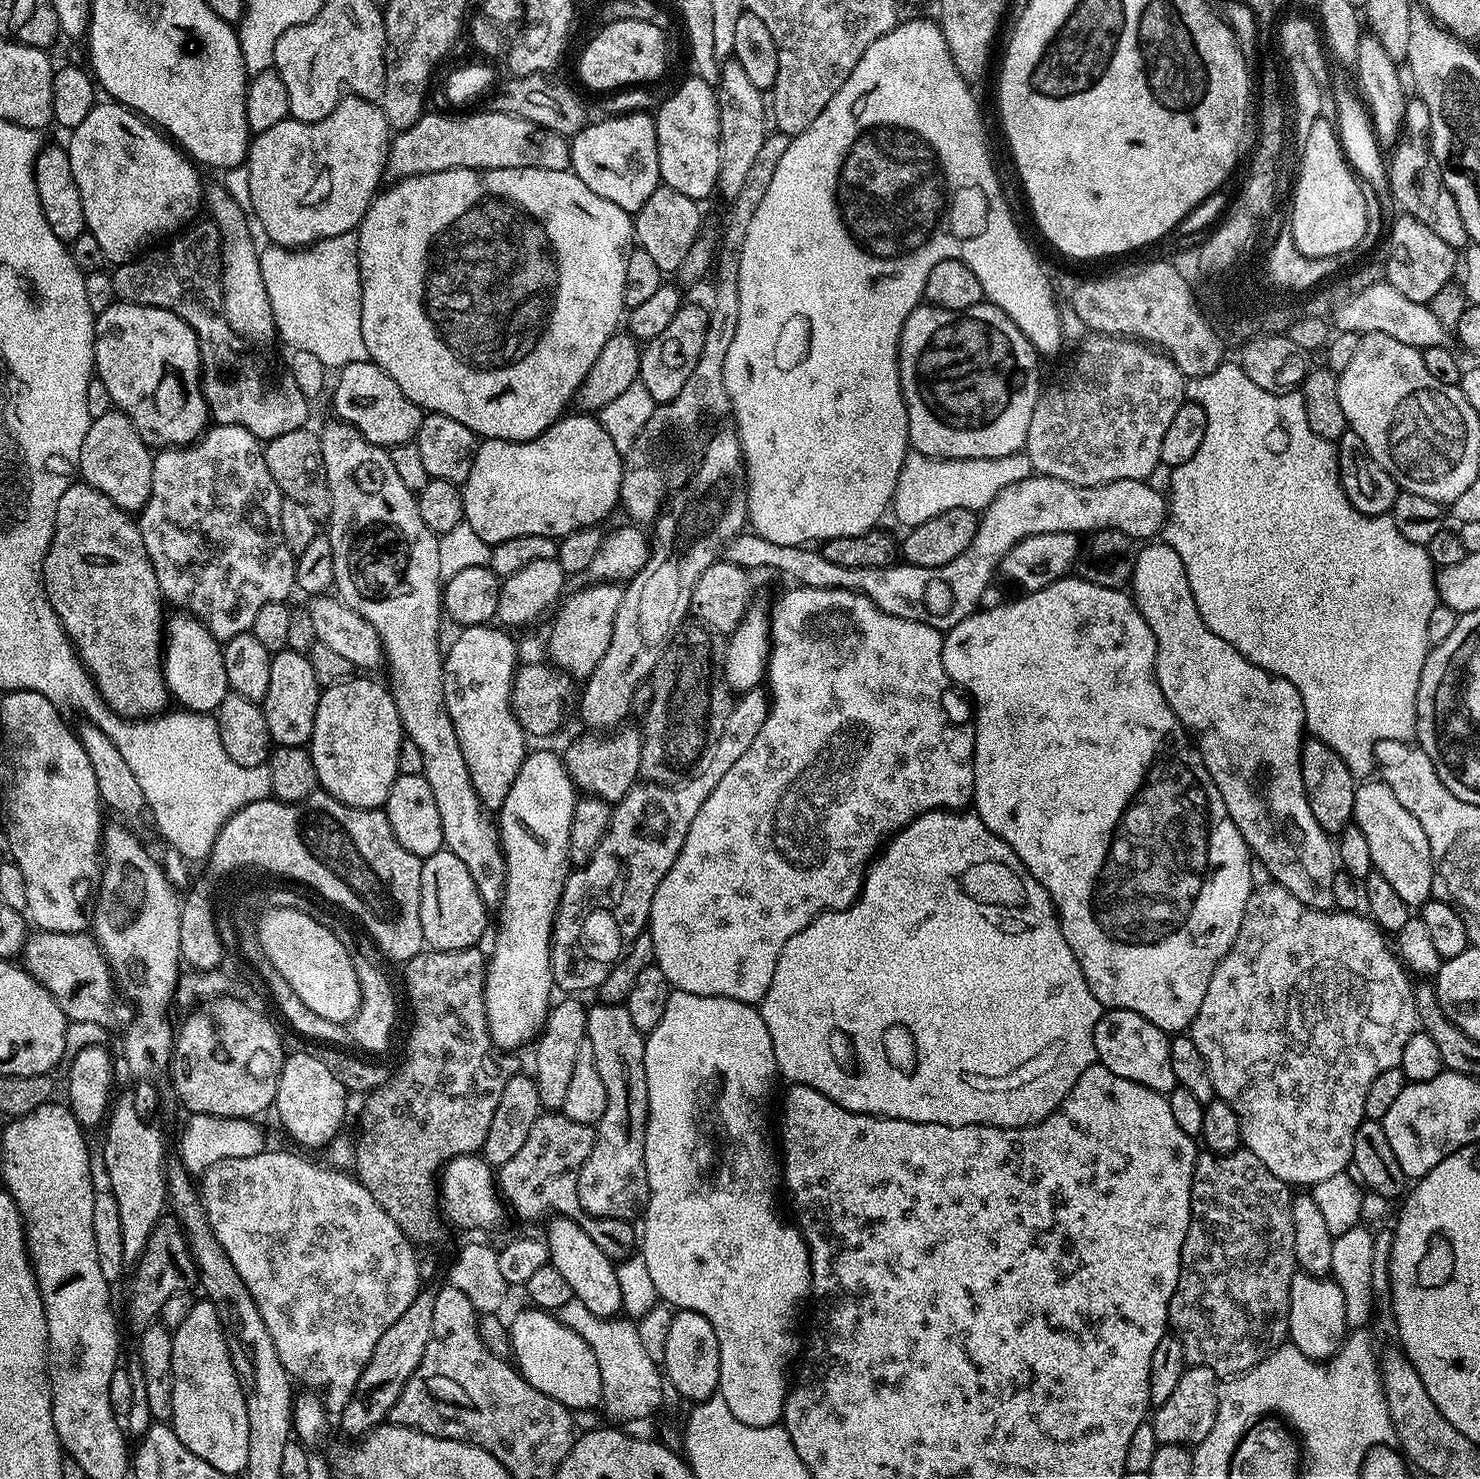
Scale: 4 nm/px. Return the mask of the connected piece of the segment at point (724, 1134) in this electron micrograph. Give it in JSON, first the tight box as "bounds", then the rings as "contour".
{"bounds":[642,990,812,1428],"contour":[[[672,990],[668,993],[666,1014],[662,1014],[662,1022],[658,1022],[658,1026],[654,1026],[654,1030],[647,1033],[644,1042],[644,1069],[648,1083],[648,1125],[644,1139],[648,1206],[642,1213],[642,1253],[646,1267],[650,1270],[650,1279],[656,1287],[657,1297],[665,1305],[676,1310],[702,1314],[702,1318],[706,1318],[706,1322],[714,1326],[720,1351],[718,1394],[726,1402],[730,1414],[734,1414],[734,1418],[738,1418],[738,1422],[746,1426],[770,1428],[779,1425],[784,1415],[784,1400],[790,1387],[788,1363],[796,1352],[796,1311],[804,1299],[809,1299],[812,1271],[808,1247],[799,1227],[791,1223],[788,1225],[776,1213],[776,1191],[781,1191],[782,1188],[782,1164],[773,1141],[772,1144],[768,1141],[768,1132],[764,1129],[764,1107],[768,1104],[772,1083],[778,1080],[770,1030],[766,1030],[766,1022],[760,1016],[759,1007],[721,996],[699,996]]]}

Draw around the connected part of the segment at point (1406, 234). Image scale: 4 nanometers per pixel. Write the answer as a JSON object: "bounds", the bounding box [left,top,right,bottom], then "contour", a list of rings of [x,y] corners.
{"bounds":[1382,215,1458,304],"contour":[[[1397,215],[1396,219],[1391,221],[1388,232],[1388,257],[1382,260],[1384,265],[1384,274],[1387,283],[1394,286],[1394,290],[1406,294],[1410,302],[1427,304],[1442,290],[1442,286],[1453,283],[1455,274],[1458,272],[1458,252],[1451,248],[1434,230],[1422,226],[1418,218]]]}

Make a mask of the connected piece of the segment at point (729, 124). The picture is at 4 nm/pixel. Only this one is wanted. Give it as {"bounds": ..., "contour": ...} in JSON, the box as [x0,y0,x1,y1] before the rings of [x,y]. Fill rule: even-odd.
{"bounds":[715,58,769,202],"contour":[[[729,58],[720,65],[720,81],[715,89],[716,105],[718,106],[718,126],[720,127],[720,177],[716,183],[719,195],[724,195],[728,202],[736,200],[742,185],[746,182],[746,173],[754,166],[756,155],[762,150],[762,142],[769,131],[765,125],[763,110],[763,91],[742,70],[742,62]]]}

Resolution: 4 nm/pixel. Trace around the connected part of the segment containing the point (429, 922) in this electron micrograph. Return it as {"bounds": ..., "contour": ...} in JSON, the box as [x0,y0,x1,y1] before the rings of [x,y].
{"bounds":[420,850,488,952],"contour":[[[441,850],[423,857],[420,917],[424,942],[429,949],[445,952],[477,947],[488,928],[486,911],[478,886],[474,886],[474,878],[470,878],[470,870],[466,870],[466,862],[458,854]]]}

